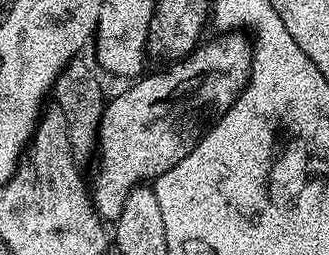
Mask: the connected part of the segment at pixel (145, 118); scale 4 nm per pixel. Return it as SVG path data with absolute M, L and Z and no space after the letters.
M240 31L217 34L217 39L203 42L191 54L173 62L165 71L156 71L137 78L121 95L116 95L104 104L100 132L96 138L98 160L96 176L90 179L92 207L104 221L115 221L122 213L123 203L134 188L155 181L159 175L174 169L182 157L194 150L204 134L216 120L234 105L234 101L244 91L248 75L252 72L253 40Z

